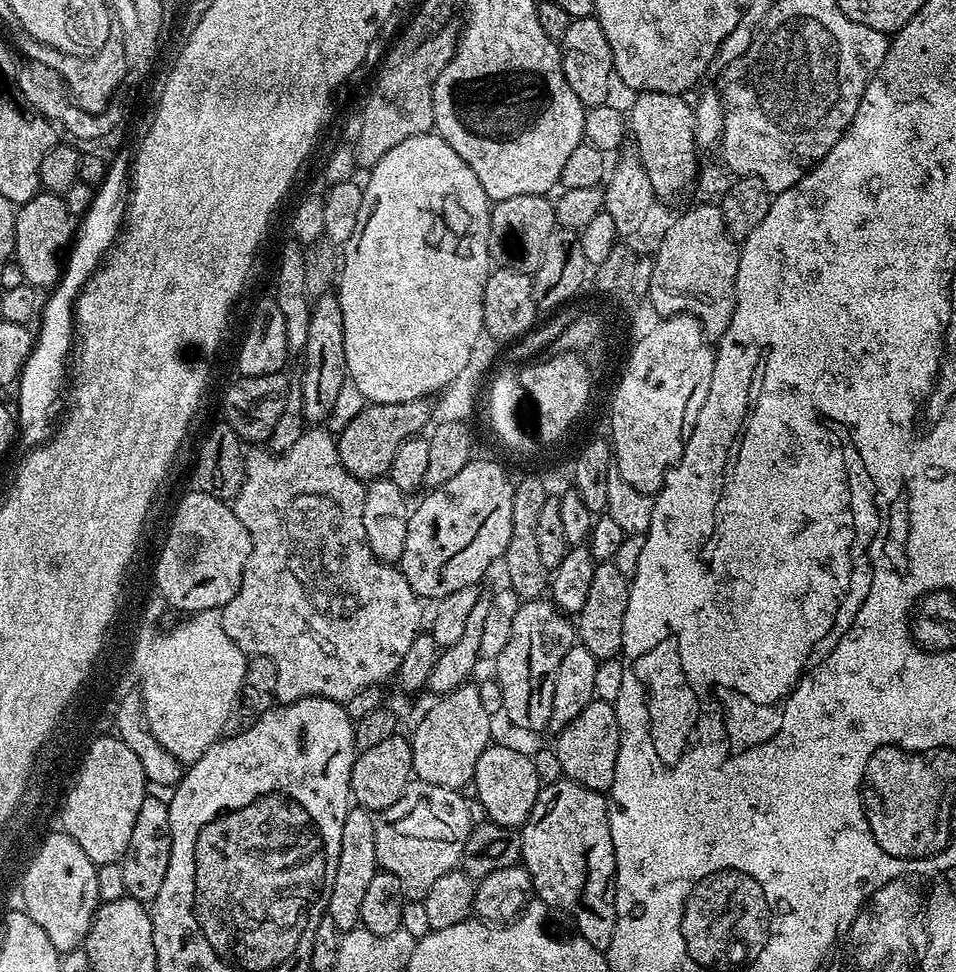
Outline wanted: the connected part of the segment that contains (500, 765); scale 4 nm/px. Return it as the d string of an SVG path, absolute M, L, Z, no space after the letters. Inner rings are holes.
M493 743L483 752L476 763L474 789L484 812L491 823L507 828L519 829L526 822L542 785L538 774L534 774L534 762L526 751L507 748L504 744Z

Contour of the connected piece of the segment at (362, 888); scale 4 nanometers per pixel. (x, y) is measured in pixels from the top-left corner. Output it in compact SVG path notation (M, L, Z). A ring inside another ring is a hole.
M359 806L349 807L346 822L342 826L342 850L338 850L338 870L334 870L334 886L328 899L327 919L332 921L337 932L343 934L360 924L362 897L370 887L370 878L378 871L374 850L376 821L373 813Z

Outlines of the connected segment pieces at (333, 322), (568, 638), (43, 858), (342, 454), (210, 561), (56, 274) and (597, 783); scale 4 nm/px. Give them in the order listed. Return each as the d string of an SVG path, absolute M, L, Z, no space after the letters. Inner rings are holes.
M325 292L312 304L309 333L302 353L304 368L302 382L298 387L303 396L304 419L310 424L323 423L336 401L343 382L347 379L345 366L345 327L342 326L342 310L339 297L332 292Z
M551 599L526 600L521 603L518 615L514 617L514 626L510 626L510 638L502 654L494 661L496 673L494 679L502 690L503 715L508 715L508 720L516 728L525 728L528 732L545 731L548 728L548 718L552 709L554 698L554 678L562 658L577 643L578 637L573 621L561 612Z
M53 831L45 839L48 844L44 844L44 852L28 862L22 872L28 879L28 884L24 884L24 888L28 888L28 899L24 904L29 911L28 917L46 930L46 938L50 938L56 951L63 954L83 945L101 903L97 865L86 858L86 850L82 850L74 838Z
M412 399L402 403L367 403L337 435L336 449L343 468L365 482L387 475L391 471L398 446L402 441L425 431L430 416L432 418L432 406L427 399Z
M190 496L180 508L168 547L160 560L160 582L155 591L170 607L184 612L180 614L223 609L230 598L238 594L251 549L250 534L231 503Z
M39 191L30 202L19 205L16 214L16 250L14 263L22 270L25 281L38 289L48 290L60 281L62 261L73 241L74 218L66 210L63 195Z
M593 698L555 737L554 747L558 754L558 762L562 762L564 776L569 780L578 782L595 792L607 793L614 782L614 762L618 758L620 745L620 731L618 718L613 705L604 700Z

